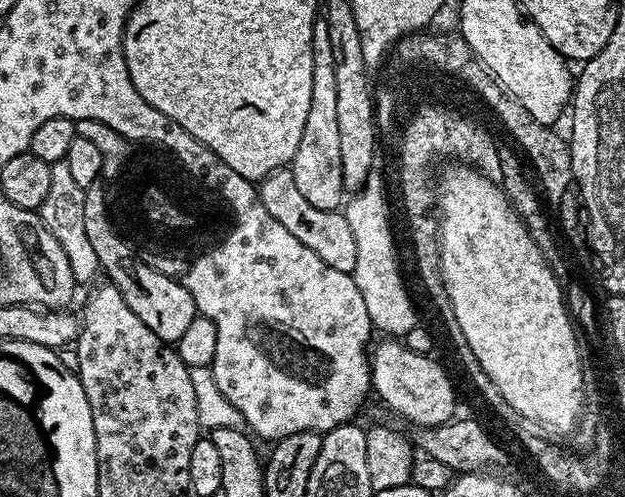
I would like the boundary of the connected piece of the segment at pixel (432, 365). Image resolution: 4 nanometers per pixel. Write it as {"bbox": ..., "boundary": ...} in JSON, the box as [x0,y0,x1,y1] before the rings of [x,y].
{"bbox":[370,340,457,428],"boundary":[[[400,340],[384,341],[388,342],[377,341],[370,354],[375,397],[377,394],[394,413],[413,422],[416,428],[443,426],[445,422],[453,421],[457,413],[456,390],[447,372],[435,362],[435,357],[411,351]]]}

